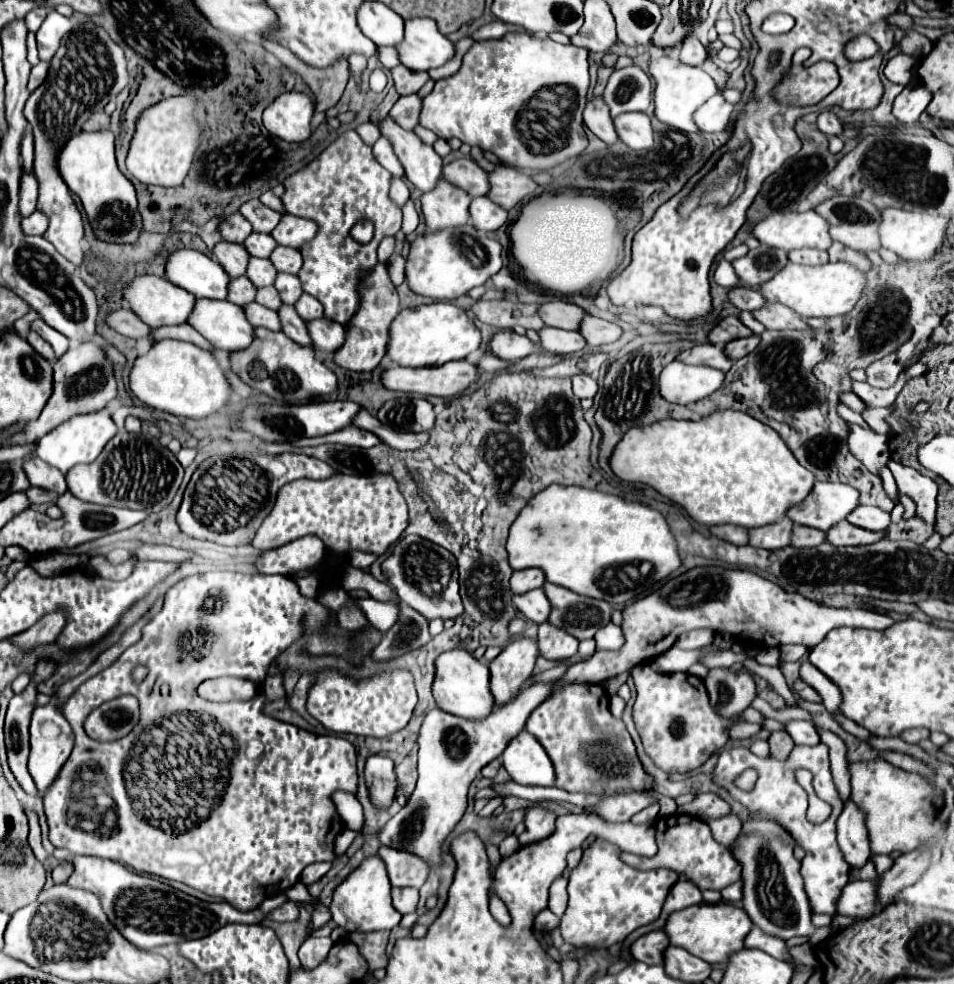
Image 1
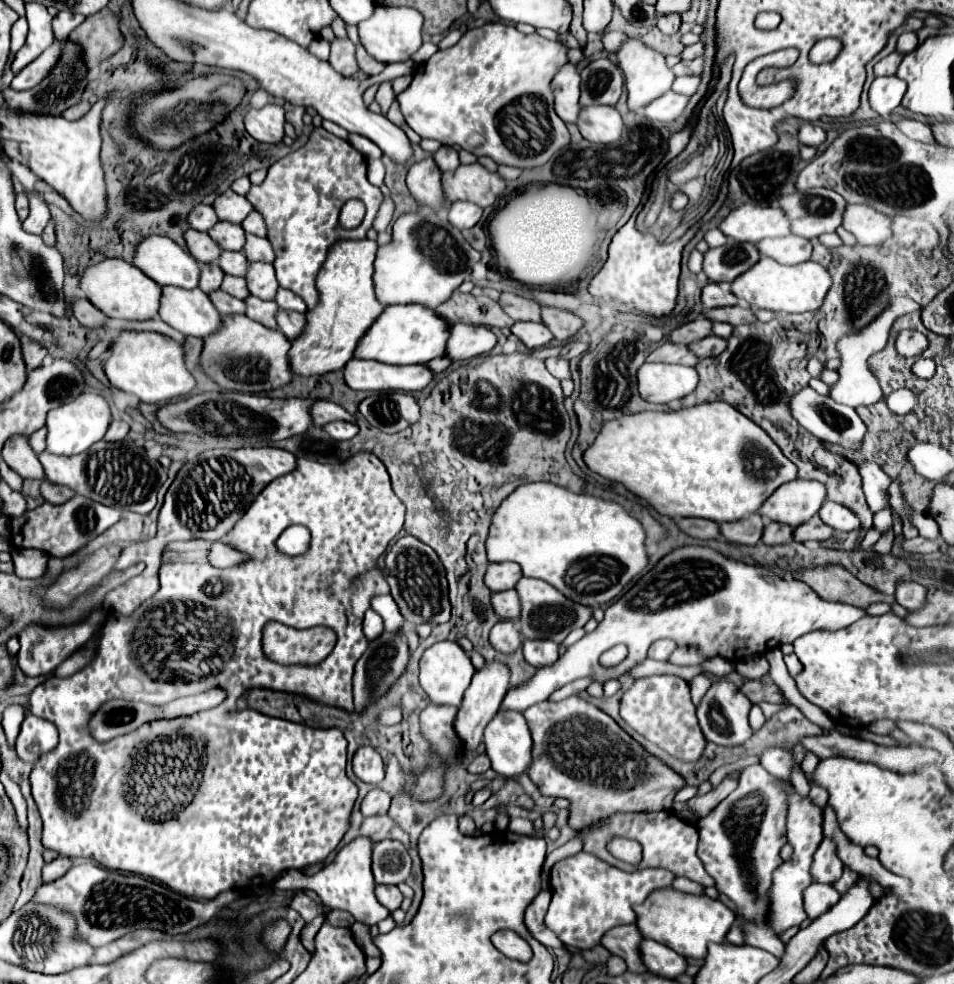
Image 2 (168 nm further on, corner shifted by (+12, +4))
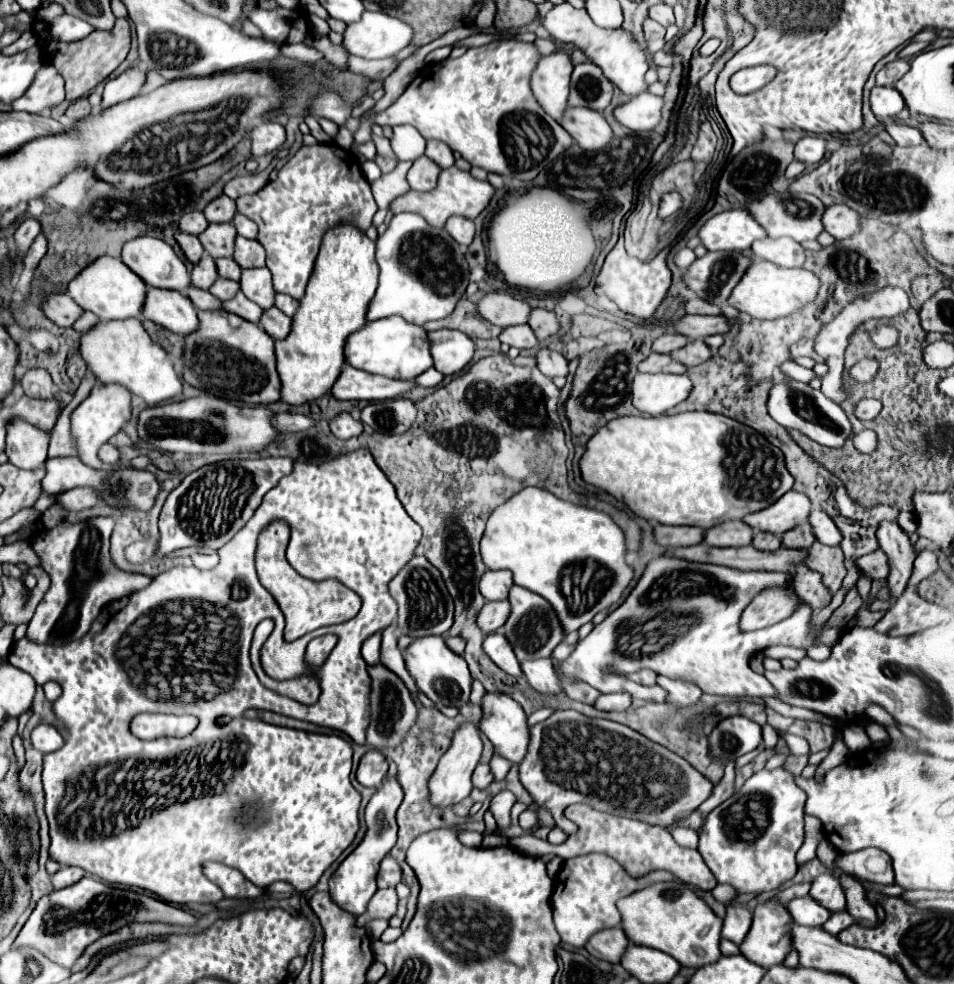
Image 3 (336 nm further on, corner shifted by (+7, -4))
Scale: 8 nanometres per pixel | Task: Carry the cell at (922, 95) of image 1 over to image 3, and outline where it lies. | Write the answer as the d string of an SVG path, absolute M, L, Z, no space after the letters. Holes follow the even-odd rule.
M874 86L870 94L870 106L876 118L888 120L904 108L904 100L894 86Z

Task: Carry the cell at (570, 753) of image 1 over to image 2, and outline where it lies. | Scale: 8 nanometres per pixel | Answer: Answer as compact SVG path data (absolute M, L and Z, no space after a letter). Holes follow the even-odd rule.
M569 696L559 702L539 702L523 712L527 726L533 736L533 766L527 772L532 782L543 792L545 796L553 798L567 798L571 802L571 816L569 824L577 830L597 822L599 818L607 818L617 812L659 812L659 810L671 810L673 796L679 788L685 786L683 778L673 772L669 766L647 754L629 734L625 734L617 722L601 712L597 706L587 704L579 696ZM589 712L589 720L587 720ZM573 722L589 722L589 724L573 724ZM561 728L561 734L559 734ZM571 732L571 734L569 734ZM569 740L577 740L573 748L569 746Z

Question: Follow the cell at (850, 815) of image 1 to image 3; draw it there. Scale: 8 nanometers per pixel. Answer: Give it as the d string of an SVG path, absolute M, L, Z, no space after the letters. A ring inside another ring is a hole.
M820 874L810 888L810 896L828 908L832 914L834 912L846 912L846 898L840 882L832 874Z

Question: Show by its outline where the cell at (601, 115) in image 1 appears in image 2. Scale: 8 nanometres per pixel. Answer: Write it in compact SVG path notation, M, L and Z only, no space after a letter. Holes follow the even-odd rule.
M567 64L559 70L553 80L555 90L555 112L563 122L575 124L581 112L579 96L581 96L581 76L573 64Z

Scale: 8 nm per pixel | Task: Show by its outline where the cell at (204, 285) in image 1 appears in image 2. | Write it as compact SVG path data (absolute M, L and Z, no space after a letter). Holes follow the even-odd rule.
M145 238L137 246L133 264L161 286L179 286L185 290L199 286L201 264L171 238Z

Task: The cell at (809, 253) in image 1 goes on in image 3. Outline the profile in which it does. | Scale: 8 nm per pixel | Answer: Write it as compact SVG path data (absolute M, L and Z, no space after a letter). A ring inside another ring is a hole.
M764 238L752 244L758 260L768 260L784 268L800 268L804 264L804 248L792 238Z

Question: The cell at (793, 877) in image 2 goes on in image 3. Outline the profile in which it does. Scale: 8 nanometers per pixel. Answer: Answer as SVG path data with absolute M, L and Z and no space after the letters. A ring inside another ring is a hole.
M762 902L754 910L754 920L744 944L740 944L740 954L748 956L754 964L776 966L782 964L792 950L790 926L792 918L782 902Z

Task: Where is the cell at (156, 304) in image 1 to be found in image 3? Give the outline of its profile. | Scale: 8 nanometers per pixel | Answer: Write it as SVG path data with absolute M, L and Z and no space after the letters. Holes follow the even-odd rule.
M100 256L94 260L94 264L88 264L80 272L80 276L72 280L72 284L68 284L66 292L72 296L72 300L76 300L82 310L94 312L100 320L124 320L142 316L146 284L120 258Z

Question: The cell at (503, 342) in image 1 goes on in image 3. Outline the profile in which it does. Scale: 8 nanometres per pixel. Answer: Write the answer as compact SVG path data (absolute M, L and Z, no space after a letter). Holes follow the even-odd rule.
M436 330L428 332L430 352L434 368L442 374L460 372L474 356L474 342L456 330Z

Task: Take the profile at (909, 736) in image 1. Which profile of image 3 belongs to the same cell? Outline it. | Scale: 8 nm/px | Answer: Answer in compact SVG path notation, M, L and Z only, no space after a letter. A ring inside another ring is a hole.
M868 724L866 726L866 734L868 734L868 738L870 738L872 744L878 744L878 742L888 740L888 732L880 724Z

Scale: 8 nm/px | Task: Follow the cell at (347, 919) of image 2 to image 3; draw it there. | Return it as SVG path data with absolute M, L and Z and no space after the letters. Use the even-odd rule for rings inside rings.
M394 888L378 890L368 904L368 912L364 912L364 916L357 918L355 926L362 927L368 920L376 920L376 918L390 920L396 914L396 904L398 904L398 896Z

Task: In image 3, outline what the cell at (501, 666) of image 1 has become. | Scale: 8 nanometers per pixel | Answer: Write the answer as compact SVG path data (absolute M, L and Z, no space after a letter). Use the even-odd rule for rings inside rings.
M464 724L462 728L458 728L458 732L454 734L452 746L448 748L448 752L440 758L430 782L428 782L428 790L430 790L430 804L434 808L446 808L446 806L454 806L458 802L462 802L464 798L470 796L472 792L472 782L470 776L480 760L482 754L482 740L478 736L478 728L474 724Z

